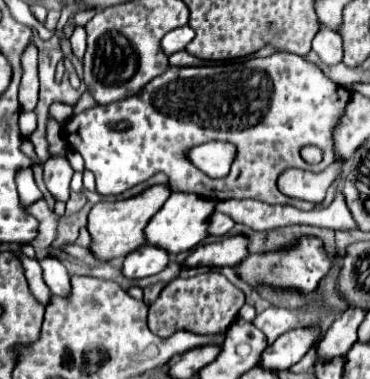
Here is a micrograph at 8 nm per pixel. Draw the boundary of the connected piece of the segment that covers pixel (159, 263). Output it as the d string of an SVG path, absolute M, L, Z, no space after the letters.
M143 245L139 247L139 251L133 251L131 255L127 255L123 263L123 275L129 279L149 277L149 275L161 273L169 261L171 261L171 255L167 255L167 251L163 251L161 247Z

